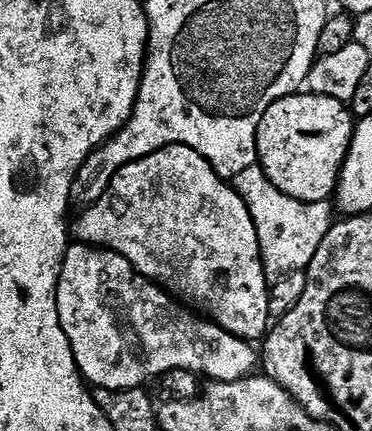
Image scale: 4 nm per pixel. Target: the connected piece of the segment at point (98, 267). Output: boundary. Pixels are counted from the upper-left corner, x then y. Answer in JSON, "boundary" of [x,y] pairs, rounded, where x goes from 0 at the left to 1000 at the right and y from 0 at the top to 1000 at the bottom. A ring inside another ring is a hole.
{"boundary":[[[212,561],[185,573],[156,645],[151,698],[167,766],[177,766],[188,812],[199,812],[204,854],[250,903],[293,914],[384,903],[395,882],[441,872],[470,854],[562,872],[562,884],[594,891],[653,886],[691,861],[694,817],[677,810],[685,805],[669,791],[618,775],[556,738],[519,729],[454,687],[430,661],[376,638],[347,603],[328,599],[328,589],[296,585],[285,575]]]}

